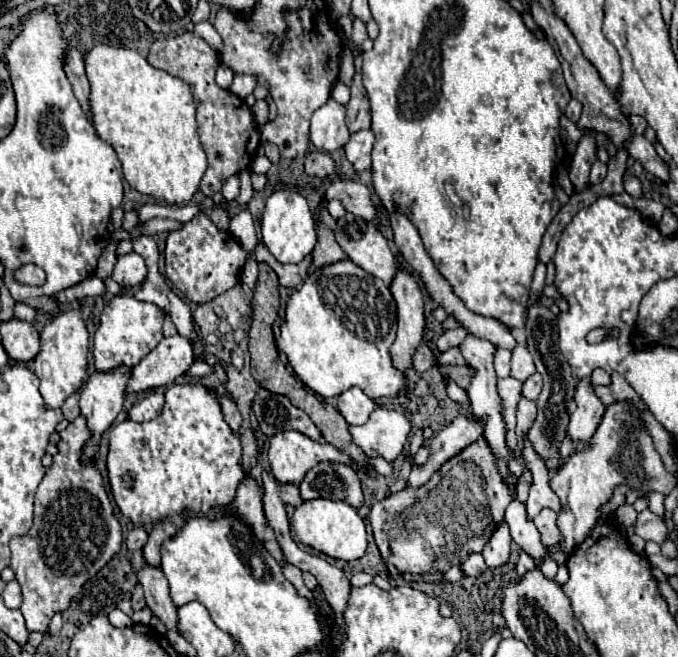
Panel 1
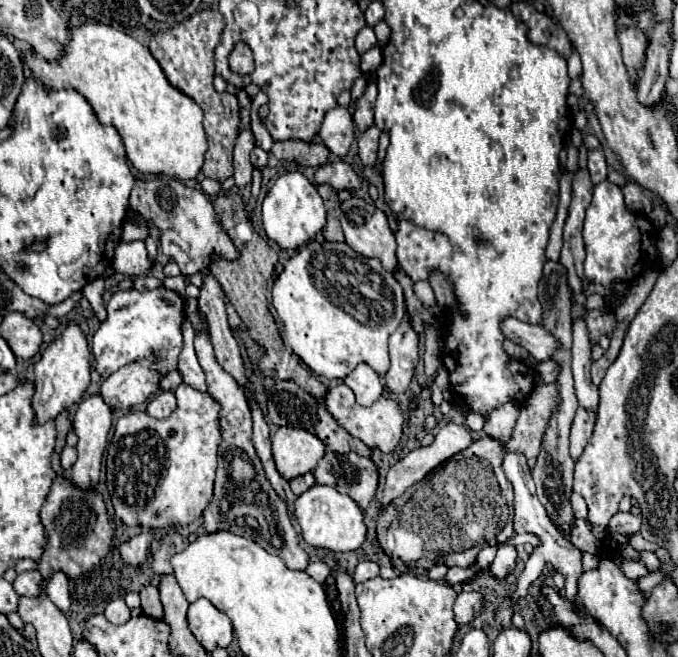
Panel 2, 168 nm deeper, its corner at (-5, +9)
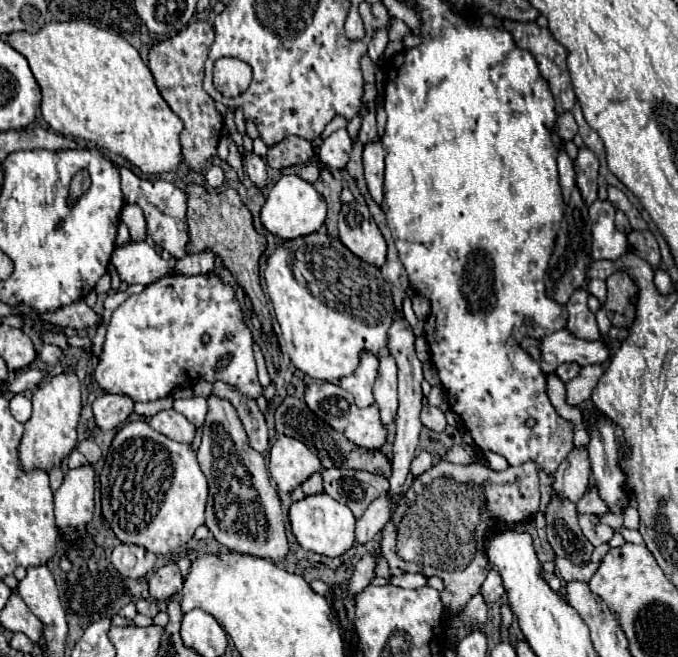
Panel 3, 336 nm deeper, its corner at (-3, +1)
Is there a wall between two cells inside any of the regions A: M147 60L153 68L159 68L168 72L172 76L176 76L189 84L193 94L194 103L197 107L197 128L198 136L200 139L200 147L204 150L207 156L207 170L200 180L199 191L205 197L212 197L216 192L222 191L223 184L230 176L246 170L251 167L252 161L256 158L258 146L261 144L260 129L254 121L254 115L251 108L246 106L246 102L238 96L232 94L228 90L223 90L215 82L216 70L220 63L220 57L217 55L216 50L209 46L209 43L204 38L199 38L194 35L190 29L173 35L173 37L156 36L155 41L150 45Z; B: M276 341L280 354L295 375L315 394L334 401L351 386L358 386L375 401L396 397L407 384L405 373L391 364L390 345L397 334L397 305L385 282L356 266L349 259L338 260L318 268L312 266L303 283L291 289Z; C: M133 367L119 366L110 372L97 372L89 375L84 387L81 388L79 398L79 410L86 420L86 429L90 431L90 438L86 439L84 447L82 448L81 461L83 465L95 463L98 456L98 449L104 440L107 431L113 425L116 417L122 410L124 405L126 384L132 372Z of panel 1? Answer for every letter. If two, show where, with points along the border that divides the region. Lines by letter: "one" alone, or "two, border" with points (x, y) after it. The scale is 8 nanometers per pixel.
A: one
B: one
C: one

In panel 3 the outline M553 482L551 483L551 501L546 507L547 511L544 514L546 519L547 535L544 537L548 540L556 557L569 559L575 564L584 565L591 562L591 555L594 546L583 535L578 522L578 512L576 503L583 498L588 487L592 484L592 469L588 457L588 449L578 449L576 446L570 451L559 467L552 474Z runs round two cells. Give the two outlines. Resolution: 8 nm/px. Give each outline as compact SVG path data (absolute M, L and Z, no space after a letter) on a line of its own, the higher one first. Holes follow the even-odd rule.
M575 446L557 467L552 477L551 487L559 499L569 499L572 503L579 502L592 484L588 449L578 449Z
M551 490L551 501L544 514L548 540L556 557L569 559L575 564L591 562L594 546L583 535L578 522L576 503L569 499L559 499L555 490Z

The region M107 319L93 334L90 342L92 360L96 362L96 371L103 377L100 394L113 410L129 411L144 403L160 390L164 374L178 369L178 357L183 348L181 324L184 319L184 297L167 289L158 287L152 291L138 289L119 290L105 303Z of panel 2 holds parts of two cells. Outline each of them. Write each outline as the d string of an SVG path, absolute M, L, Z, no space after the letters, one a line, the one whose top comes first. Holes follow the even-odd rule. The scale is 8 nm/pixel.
M164 286L152 291L132 288L115 292L105 304L107 319L100 323L90 342L92 360L103 380L124 365L144 357L153 357L153 369L163 374L178 369L178 357L183 348L184 297Z
M144 357L124 365L100 385L103 400L113 410L129 411L160 390L164 374L153 369L153 357Z

